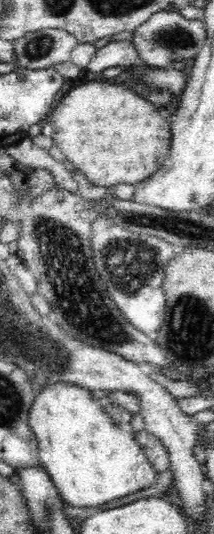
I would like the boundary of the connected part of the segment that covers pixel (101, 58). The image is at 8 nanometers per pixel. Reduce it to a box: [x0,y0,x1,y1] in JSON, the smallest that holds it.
[87,40,139,73]

